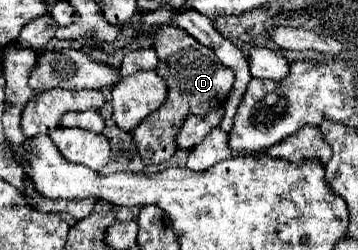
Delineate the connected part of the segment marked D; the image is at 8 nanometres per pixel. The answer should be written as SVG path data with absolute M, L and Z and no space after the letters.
M153 26L147 32L137 32L139 38L149 38L153 48L159 56L159 66L155 68L161 78L167 82L167 100L161 104L145 122L141 122L133 130L133 140L137 142L137 148L141 152L141 158L147 164L157 164L163 160L169 160L175 152L173 138L177 134L177 128L185 120L187 114L207 114L211 108L225 104L235 74L229 66L225 66L211 48L197 42L191 34L187 34L183 28L177 26Z

